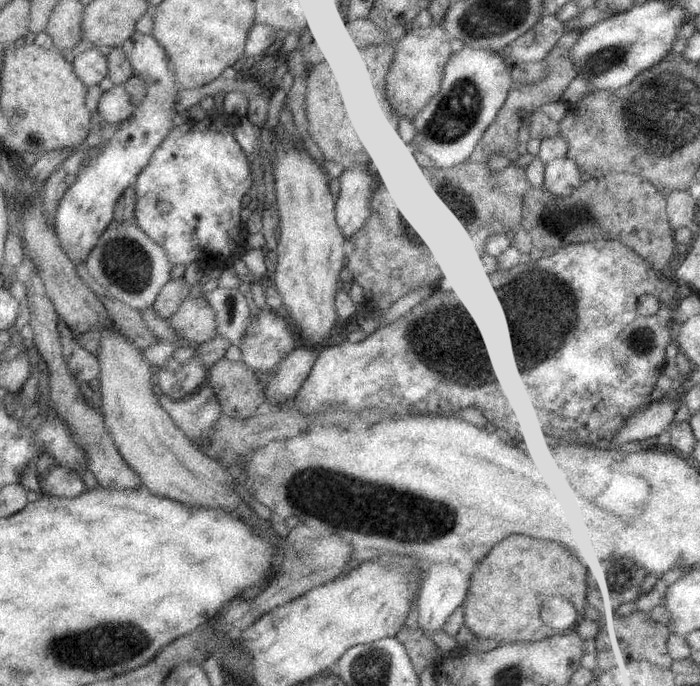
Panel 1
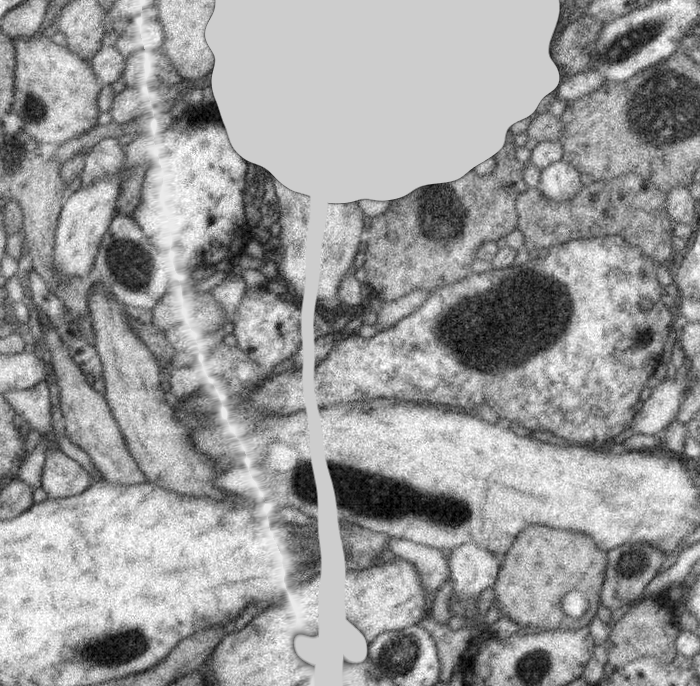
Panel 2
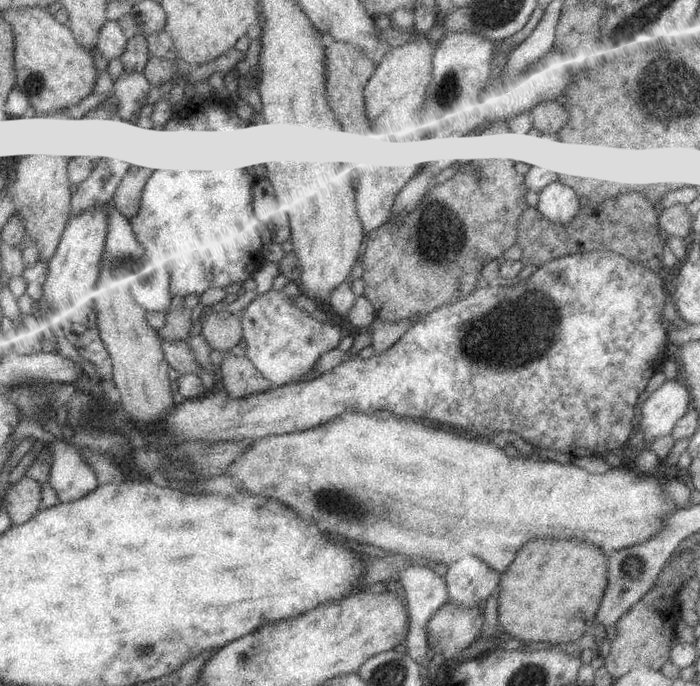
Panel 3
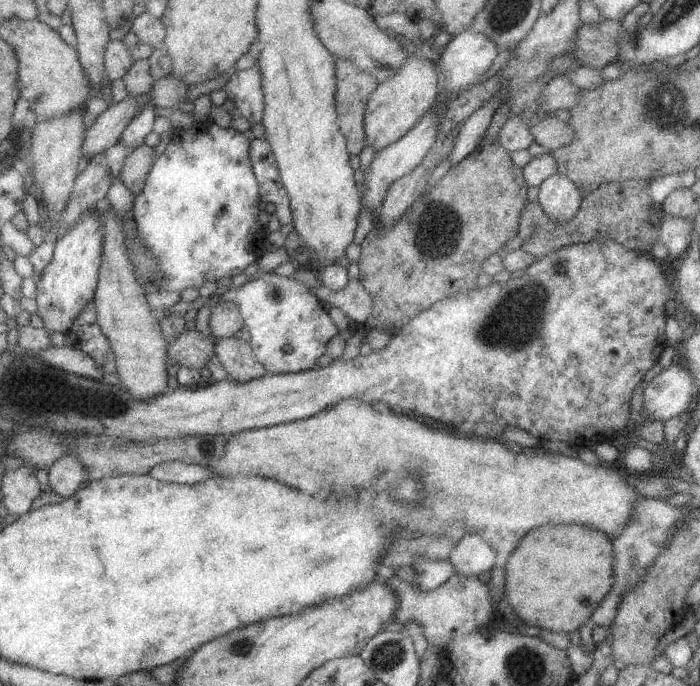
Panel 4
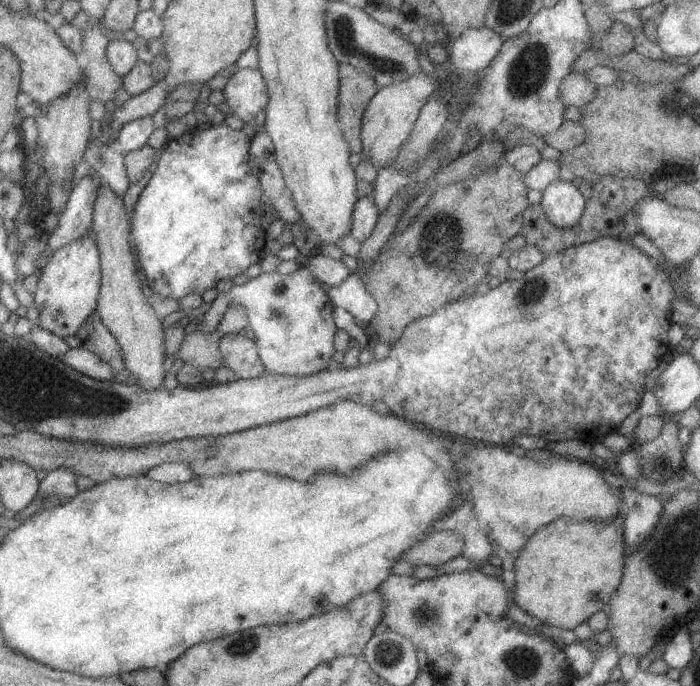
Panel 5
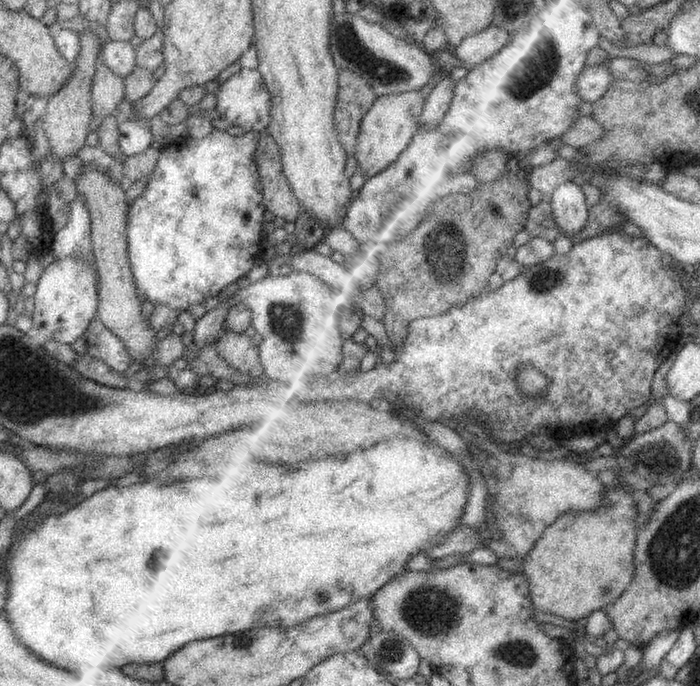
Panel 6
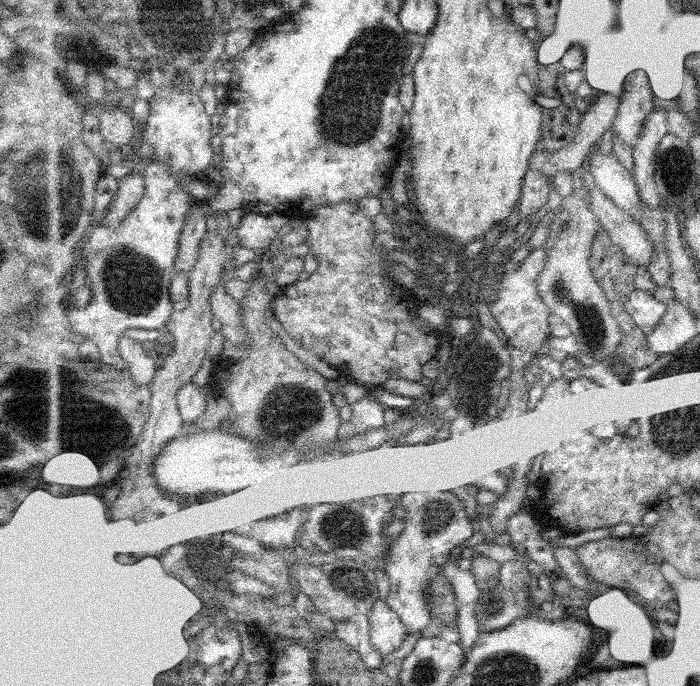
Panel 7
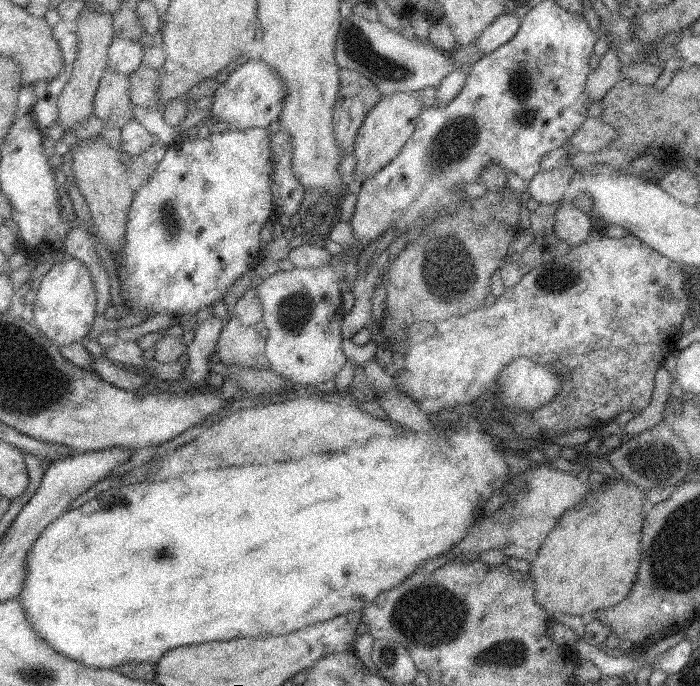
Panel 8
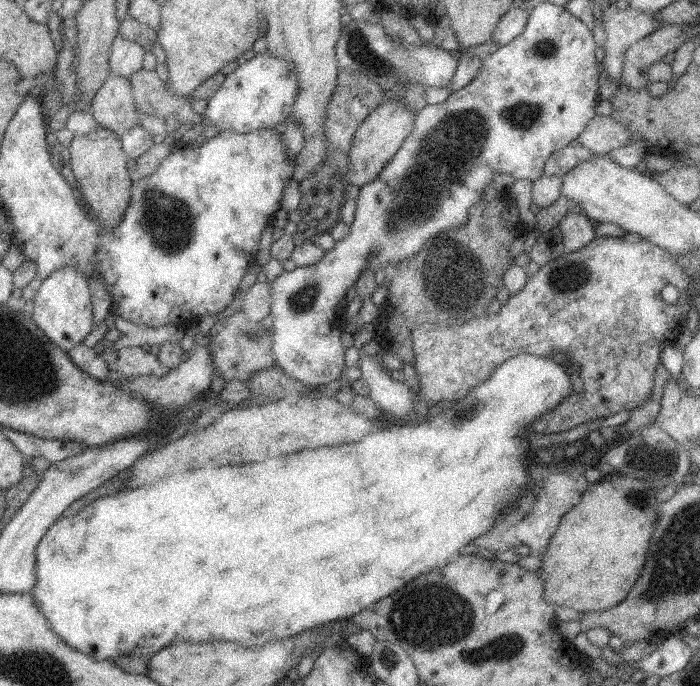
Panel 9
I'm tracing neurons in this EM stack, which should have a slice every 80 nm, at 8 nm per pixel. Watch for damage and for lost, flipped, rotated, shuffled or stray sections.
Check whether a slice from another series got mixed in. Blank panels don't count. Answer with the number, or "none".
7

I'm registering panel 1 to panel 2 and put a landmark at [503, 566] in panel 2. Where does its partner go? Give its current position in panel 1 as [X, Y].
[482, 576]

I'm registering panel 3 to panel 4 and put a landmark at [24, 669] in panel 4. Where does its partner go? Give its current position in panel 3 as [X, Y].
[26, 682]

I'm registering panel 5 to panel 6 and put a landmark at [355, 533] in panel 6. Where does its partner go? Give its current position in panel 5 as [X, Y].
[353, 536]

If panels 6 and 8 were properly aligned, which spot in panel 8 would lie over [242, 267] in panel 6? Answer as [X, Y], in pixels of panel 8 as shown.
[244, 264]

